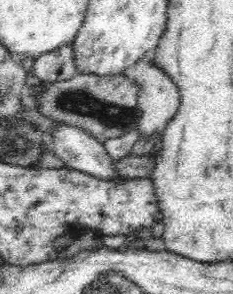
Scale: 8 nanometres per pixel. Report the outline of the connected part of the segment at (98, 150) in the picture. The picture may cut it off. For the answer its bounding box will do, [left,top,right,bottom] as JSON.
[52,124,125,180]

